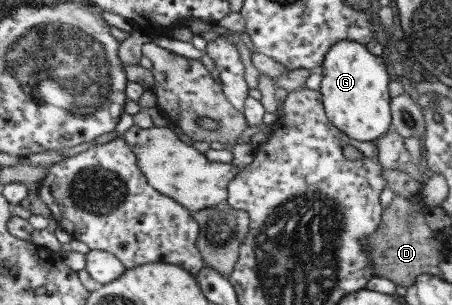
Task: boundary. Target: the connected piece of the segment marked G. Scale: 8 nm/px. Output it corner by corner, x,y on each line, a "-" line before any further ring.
354,40
338,42
326,54
322,66
320,92
330,121
356,141
378,142
392,128
390,76
381,58

